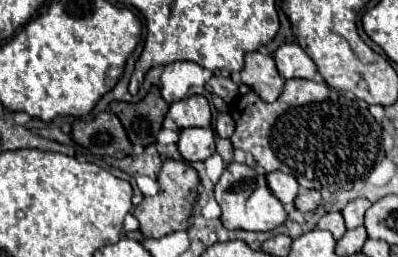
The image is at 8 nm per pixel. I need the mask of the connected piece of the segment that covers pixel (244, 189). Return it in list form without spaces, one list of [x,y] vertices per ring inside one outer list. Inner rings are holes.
[[[230,162],[220,176],[218,184],[214,186],[214,198],[222,208],[222,224],[228,230],[254,230],[254,232],[264,232],[264,230],[274,230],[286,220],[286,210],[278,198],[274,198],[274,192],[270,186],[266,186],[266,174],[256,172],[256,168],[250,168],[248,164],[240,162]]]

